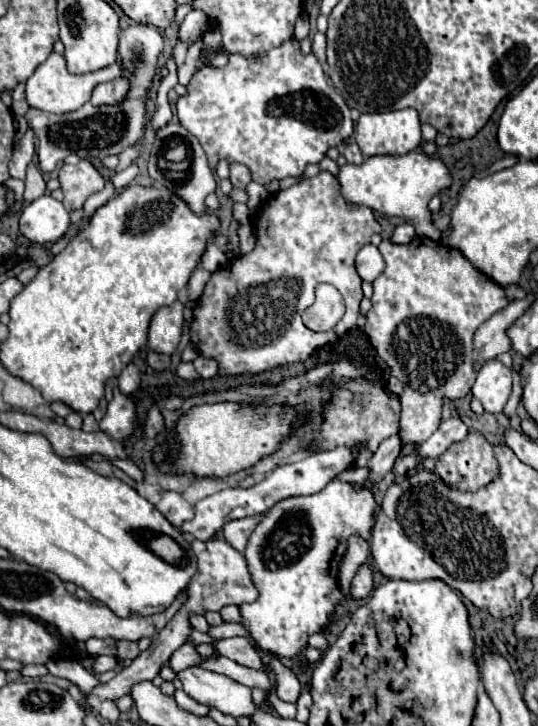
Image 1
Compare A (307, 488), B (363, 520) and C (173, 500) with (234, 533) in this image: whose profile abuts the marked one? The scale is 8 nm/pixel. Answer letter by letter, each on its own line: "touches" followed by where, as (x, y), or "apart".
A: touches (239, 518)
B: touches (252, 533)
C: apart

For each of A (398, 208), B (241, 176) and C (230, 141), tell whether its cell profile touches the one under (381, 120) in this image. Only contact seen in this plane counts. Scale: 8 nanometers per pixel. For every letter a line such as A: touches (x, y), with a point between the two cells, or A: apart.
A: touches (393, 154)
B: apart
C: touches (353, 127)

